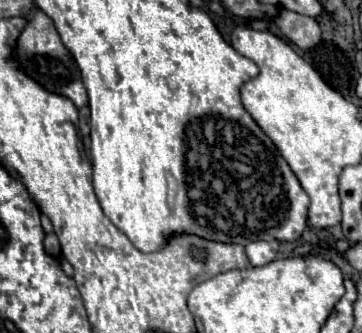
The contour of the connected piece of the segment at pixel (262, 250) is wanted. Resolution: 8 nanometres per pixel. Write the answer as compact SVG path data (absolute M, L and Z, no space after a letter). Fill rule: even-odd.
M266 240L250 242L246 246L246 254L248 254L248 260L252 266L264 266L264 264L276 260L278 242L276 240L272 240L272 242L266 242Z

